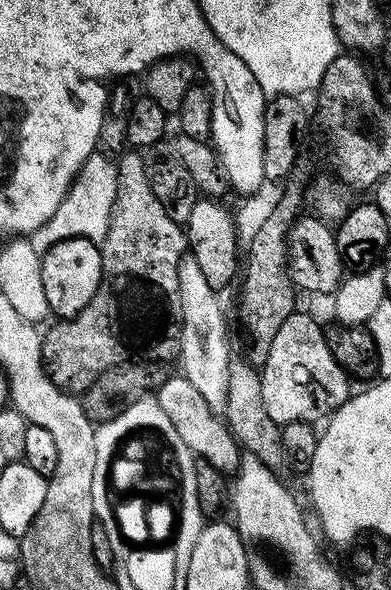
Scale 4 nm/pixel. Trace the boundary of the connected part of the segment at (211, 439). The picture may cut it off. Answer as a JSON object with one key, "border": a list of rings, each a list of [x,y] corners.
{"border":[[[170,375],[164,386],[158,388],[156,399],[160,410],[164,410],[172,426],[176,426],[176,434],[184,438],[185,445],[191,448],[197,459],[206,460],[214,469],[226,476],[237,471],[244,455],[243,449],[234,439],[234,433],[230,431],[227,421],[213,412],[211,406],[205,402],[204,395],[192,386],[192,382],[185,375]]]}

